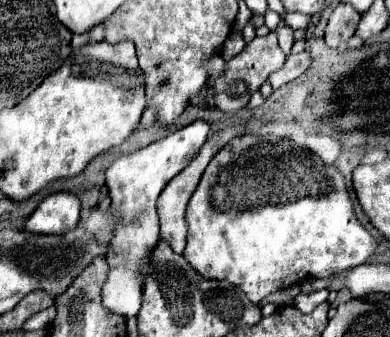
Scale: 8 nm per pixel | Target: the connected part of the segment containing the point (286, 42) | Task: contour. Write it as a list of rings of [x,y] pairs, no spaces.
[[[280,27],[278,29],[278,41],[280,41],[280,49],[284,53],[290,53],[290,49],[294,45],[294,31],[290,27]]]

